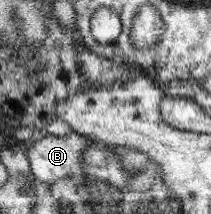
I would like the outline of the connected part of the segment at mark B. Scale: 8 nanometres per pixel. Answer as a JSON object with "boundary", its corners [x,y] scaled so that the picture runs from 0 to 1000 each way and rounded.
{"boundary":[[[365,612],[270,636],[227,626],[161,659],[123,696],[128,748],[161,832],[194,855],[251,860],[280,836],[422,841],[384,804],[384,701],[427,682],[427,654]]]}

